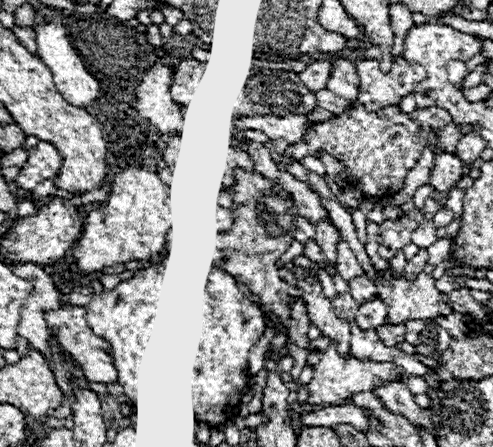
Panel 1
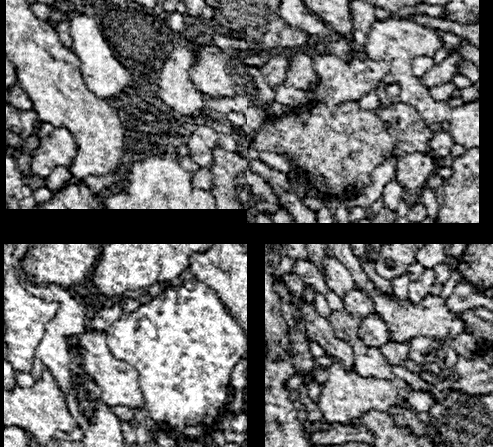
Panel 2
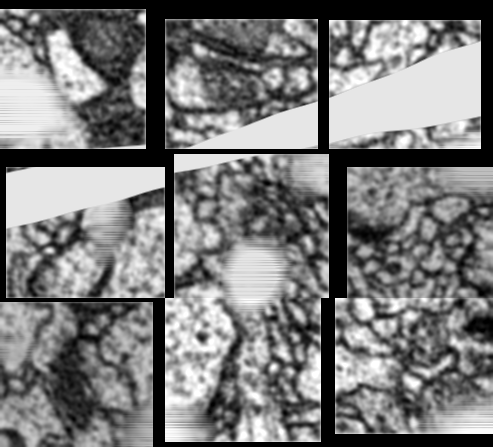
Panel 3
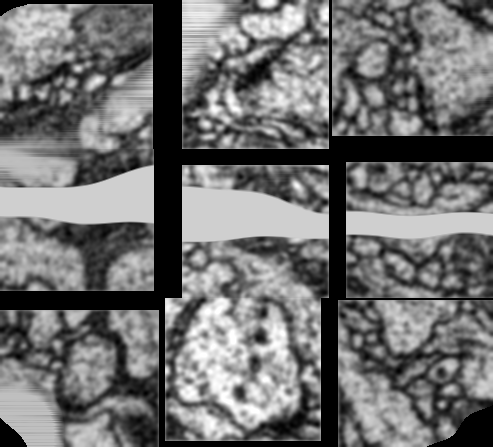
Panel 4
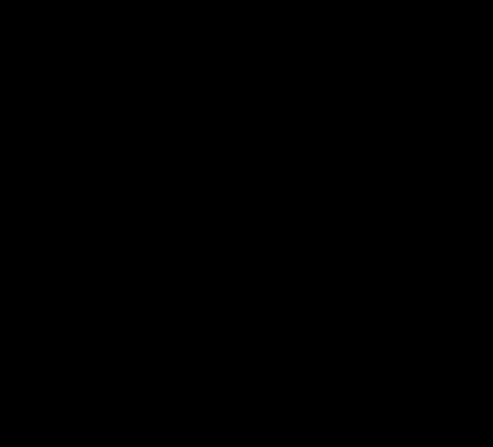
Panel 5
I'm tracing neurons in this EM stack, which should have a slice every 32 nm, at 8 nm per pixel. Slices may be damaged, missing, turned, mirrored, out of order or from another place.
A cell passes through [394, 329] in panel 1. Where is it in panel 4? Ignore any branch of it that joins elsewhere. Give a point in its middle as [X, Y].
[430, 273]

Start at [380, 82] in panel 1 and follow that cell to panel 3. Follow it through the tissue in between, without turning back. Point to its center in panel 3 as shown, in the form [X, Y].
[334, 86]

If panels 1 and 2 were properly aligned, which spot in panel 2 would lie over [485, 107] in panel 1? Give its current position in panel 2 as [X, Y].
[452, 103]

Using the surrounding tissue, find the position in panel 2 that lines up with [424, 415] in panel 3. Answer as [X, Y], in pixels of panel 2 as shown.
[431, 431]

